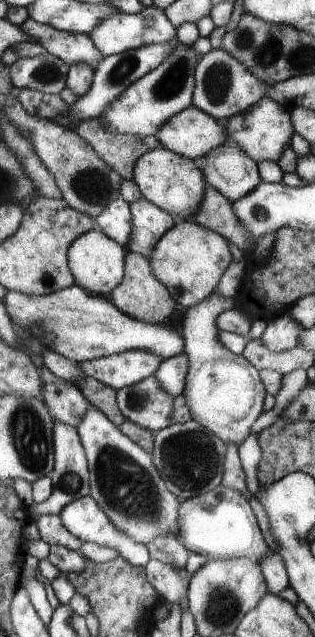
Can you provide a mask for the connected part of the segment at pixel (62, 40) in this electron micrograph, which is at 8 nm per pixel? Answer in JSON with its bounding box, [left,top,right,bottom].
[20,17,104,71]

